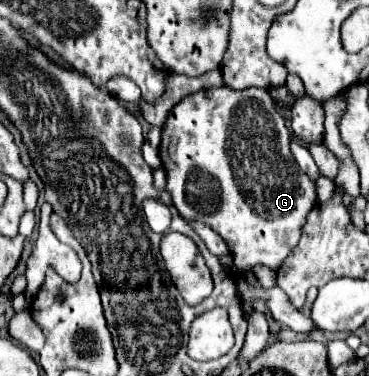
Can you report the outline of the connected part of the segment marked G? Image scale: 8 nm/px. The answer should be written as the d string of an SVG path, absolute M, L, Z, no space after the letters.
M223 85L191 93L173 107L161 129L159 157L167 173L165 189L171 195L175 209L183 219L205 223L223 237L229 245L237 279L245 279L257 265L279 269L291 249L299 243L307 215L315 207L315 185L299 169L289 143L291 133L285 119L277 113L269 93L259 87L233 91Z

